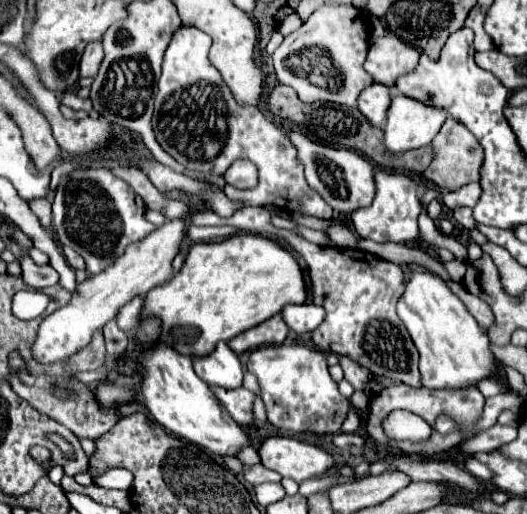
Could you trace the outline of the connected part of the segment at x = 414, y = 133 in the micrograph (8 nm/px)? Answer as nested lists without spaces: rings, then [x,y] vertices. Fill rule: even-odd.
[[[394,94],[384,124],[384,148],[396,154],[428,146],[444,120],[444,110]]]

